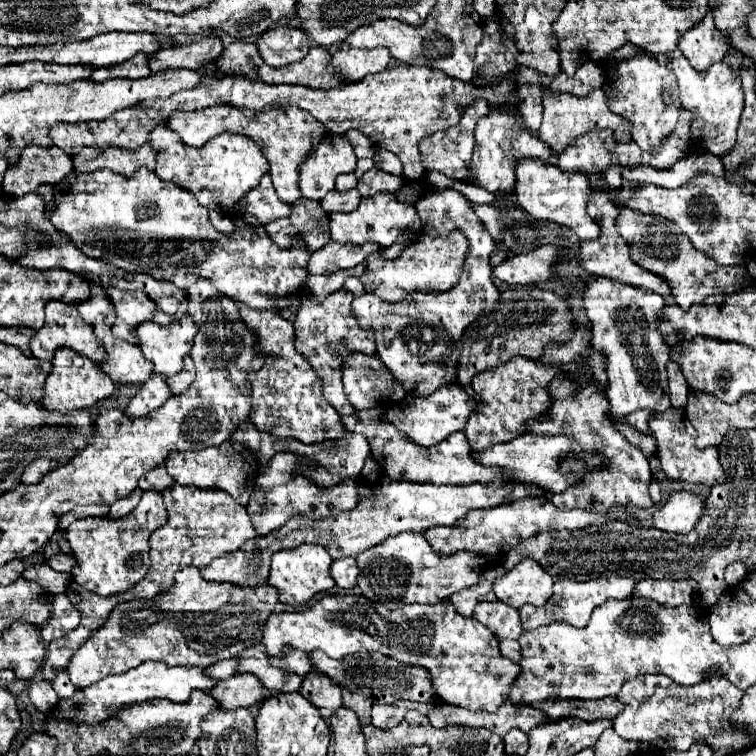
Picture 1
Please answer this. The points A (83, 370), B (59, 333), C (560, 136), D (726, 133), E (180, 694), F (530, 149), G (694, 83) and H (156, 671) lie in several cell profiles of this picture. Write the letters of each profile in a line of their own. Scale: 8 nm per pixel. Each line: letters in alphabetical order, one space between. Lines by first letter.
A
B
C
D G
E H
F

